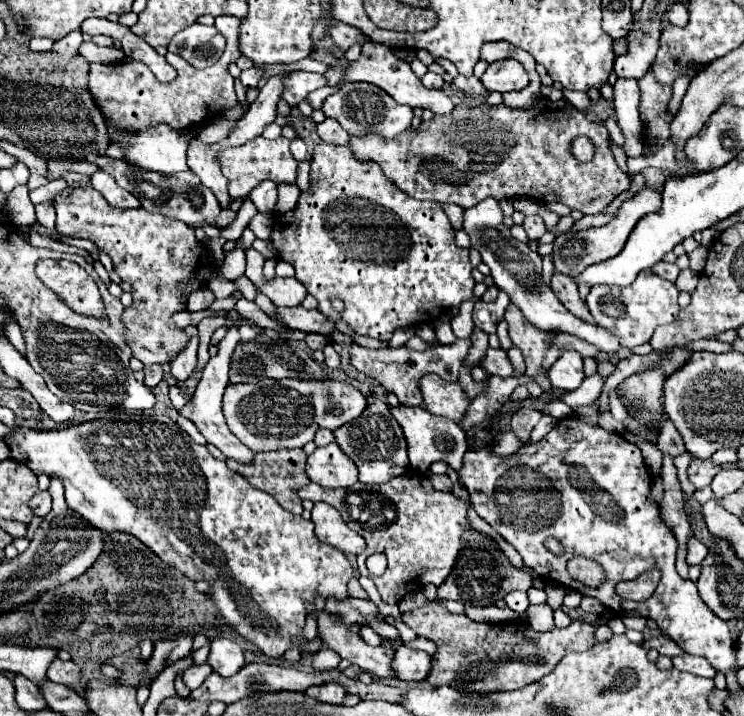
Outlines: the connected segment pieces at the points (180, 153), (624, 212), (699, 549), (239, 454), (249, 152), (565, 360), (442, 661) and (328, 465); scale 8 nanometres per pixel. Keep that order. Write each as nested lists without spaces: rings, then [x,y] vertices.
[[[165,125],[149,127],[141,135],[127,135],[111,131],[115,137],[115,145],[125,147],[125,159],[137,163],[137,167],[147,171],[157,171],[163,175],[173,175],[187,167],[187,147],[189,141],[179,137],[177,131]]]
[[[645,187],[643,191],[639,191],[633,199],[625,201],[621,207],[619,207],[619,215],[605,227],[593,227],[593,229],[587,229],[587,231],[567,231],[567,233],[561,233],[555,243],[553,243],[553,265],[555,265],[555,271],[557,273],[563,273],[567,277],[577,277],[581,275],[589,265],[595,265],[595,263],[601,263],[601,261],[607,261],[615,255],[619,255],[619,251],[625,247],[625,241],[629,237],[629,233],[633,231],[633,227],[637,225],[637,221],[647,215],[647,213],[653,213],[653,211],[659,211],[661,209],[661,195],[649,187]]]
[[[693,533],[689,535],[687,547],[689,547],[689,553],[687,553],[687,565],[697,565],[697,563],[701,563],[701,561],[705,559],[707,551],[709,551],[709,549],[707,549]]]
[[[235,323],[229,327],[227,335],[219,341],[219,347],[217,347],[217,355],[215,357],[209,357],[209,363],[205,365],[203,369],[203,379],[201,383],[197,385],[197,391],[195,391],[195,397],[179,411],[181,417],[187,417],[189,421],[195,423],[195,427],[201,431],[201,435],[207,439],[207,443],[215,445],[225,457],[229,459],[235,459],[239,463],[251,463],[253,461],[253,451],[249,451],[249,447],[245,447],[227,427],[225,423],[225,417],[221,413],[221,395],[229,383],[229,377],[227,377],[227,371],[229,371],[229,359],[231,359],[231,353],[239,341],[239,327],[243,323]]]
[[[257,137],[241,147],[223,151],[219,155],[219,163],[221,163],[223,175],[229,181],[229,195],[233,199],[247,197],[249,191],[265,179],[271,179],[275,183],[295,183],[295,177],[297,177],[297,161],[293,159],[293,155],[289,151],[289,139],[285,139],[285,137],[279,137],[275,141],[267,141],[265,137]]]
[[[567,351],[561,359],[549,369],[549,381],[555,389],[573,391],[585,379],[583,375],[583,357],[577,351]]]
[[[431,601],[421,609],[405,613],[403,621],[417,635],[435,641],[437,645],[427,683],[433,687],[457,687],[461,693],[493,693],[525,687],[551,673],[567,653],[581,653],[595,645],[595,627],[585,621],[573,621],[565,629],[553,627],[547,633],[537,633],[525,621],[475,623],[463,613],[449,613],[441,607],[441,601]]]
[[[335,443],[327,447],[317,447],[307,459],[307,475],[313,483],[329,489],[349,487],[357,483],[357,467],[345,457],[341,447]]]

